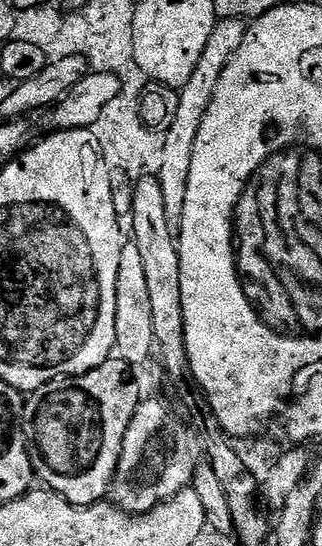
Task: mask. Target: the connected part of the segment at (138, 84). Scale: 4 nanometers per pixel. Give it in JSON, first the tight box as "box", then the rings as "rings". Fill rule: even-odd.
{"box":[91,64,161,174],"rings":[[[99,64],[96,72],[111,72],[118,74],[121,78],[121,92],[113,102],[103,108],[98,120],[91,127],[93,137],[96,138],[97,147],[105,160],[105,164],[117,172],[121,170],[129,174],[155,174],[161,168],[160,139],[152,132],[141,118],[141,95],[147,85],[147,77],[138,66],[107,66]]]}

